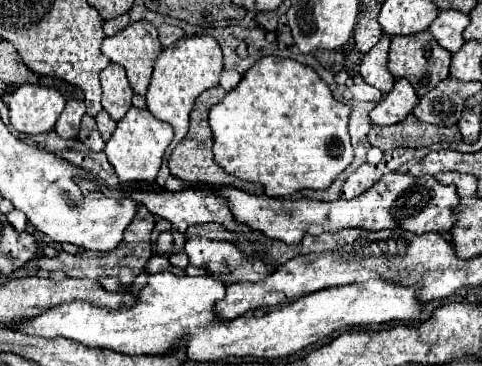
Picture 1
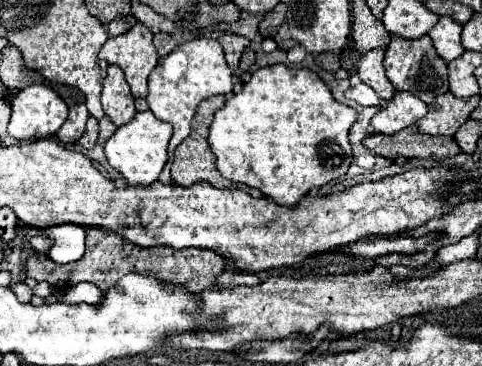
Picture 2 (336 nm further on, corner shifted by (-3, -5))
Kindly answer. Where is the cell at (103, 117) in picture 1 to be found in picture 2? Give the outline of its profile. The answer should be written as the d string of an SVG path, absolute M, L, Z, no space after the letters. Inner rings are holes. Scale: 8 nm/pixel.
M104 116L102 120L100 120L100 134L98 134L98 144L100 146L104 146L106 144L106 140L112 136L116 132L116 126Z

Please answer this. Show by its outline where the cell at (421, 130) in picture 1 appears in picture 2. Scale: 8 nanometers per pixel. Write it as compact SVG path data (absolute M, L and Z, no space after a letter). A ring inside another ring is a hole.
M408 126L392 136L372 134L364 138L364 146L378 156L396 160L396 158L432 158L444 160L448 156L460 154L460 146L454 136L430 136L416 130L416 126Z

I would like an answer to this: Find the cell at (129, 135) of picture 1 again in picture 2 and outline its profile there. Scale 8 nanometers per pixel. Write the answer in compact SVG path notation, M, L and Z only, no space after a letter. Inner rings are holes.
M150 110L138 112L128 124L120 126L112 134L112 138L104 144L104 154L106 154L108 164L116 168L128 180L128 184L148 186L154 180L158 180L158 174L162 172L168 160L166 148L168 148L170 136L172 136L172 124L158 120Z

